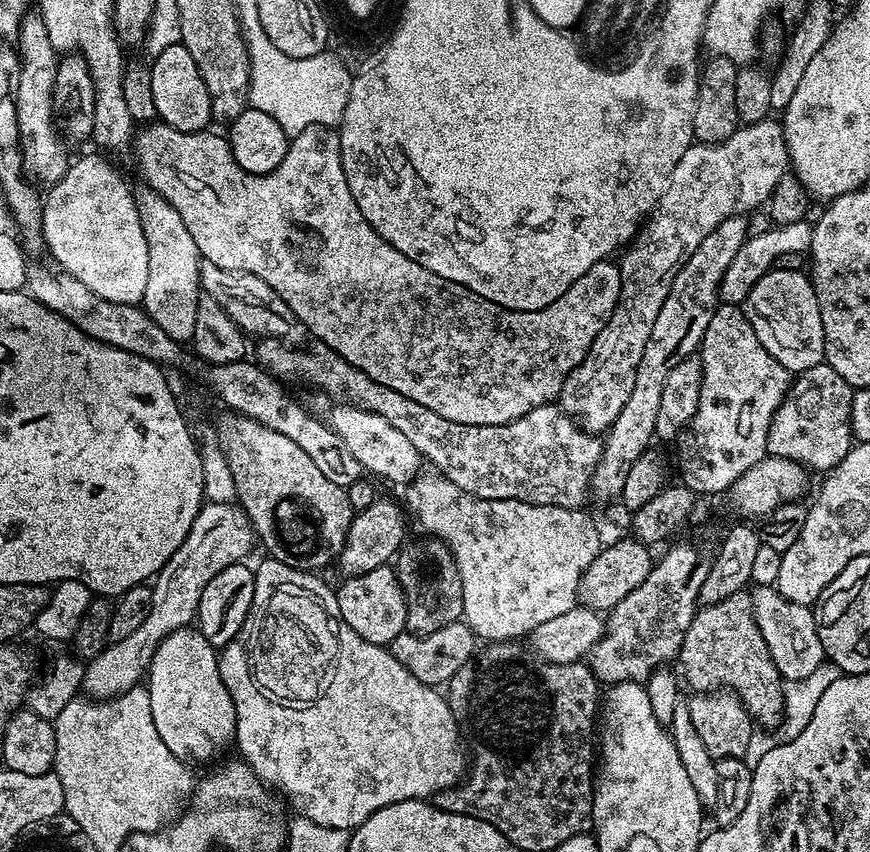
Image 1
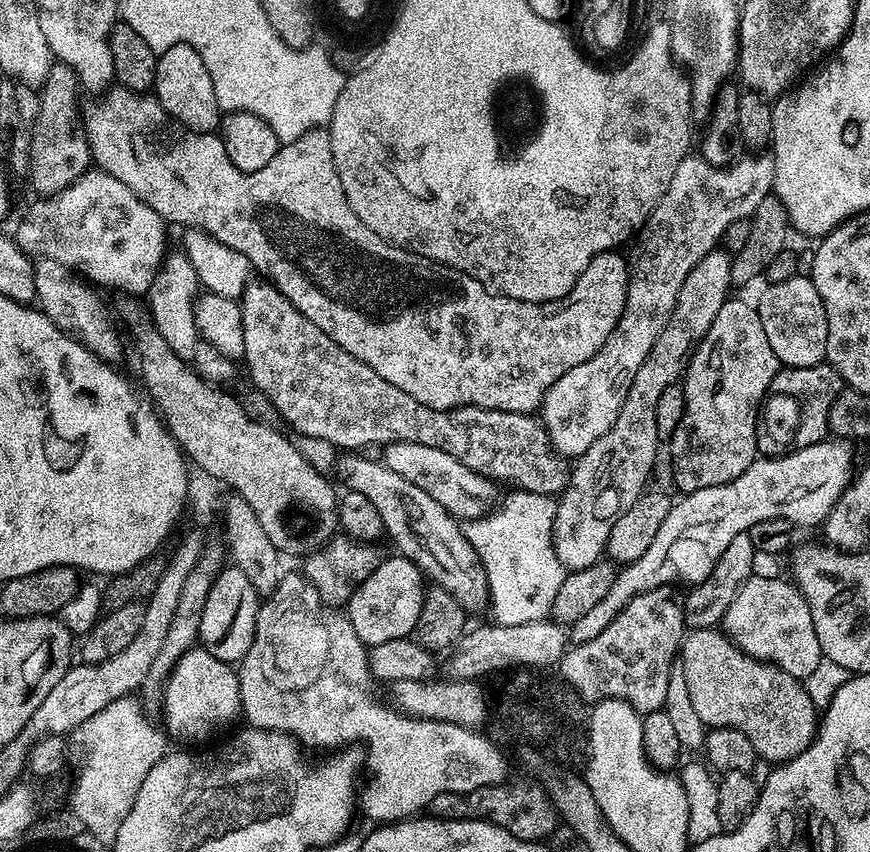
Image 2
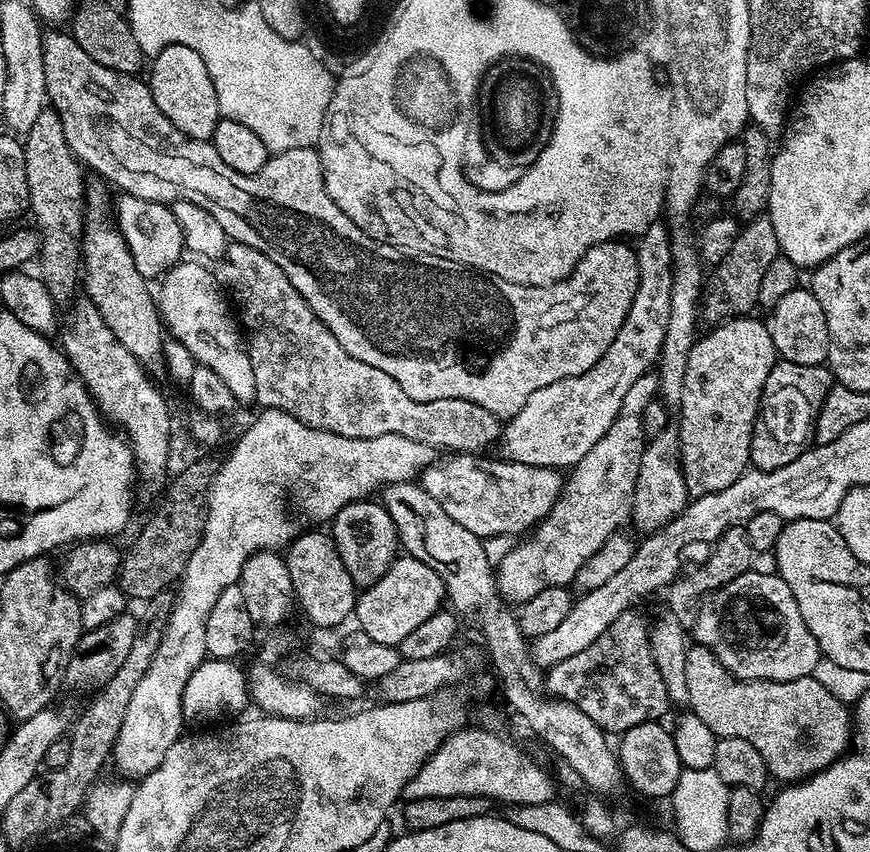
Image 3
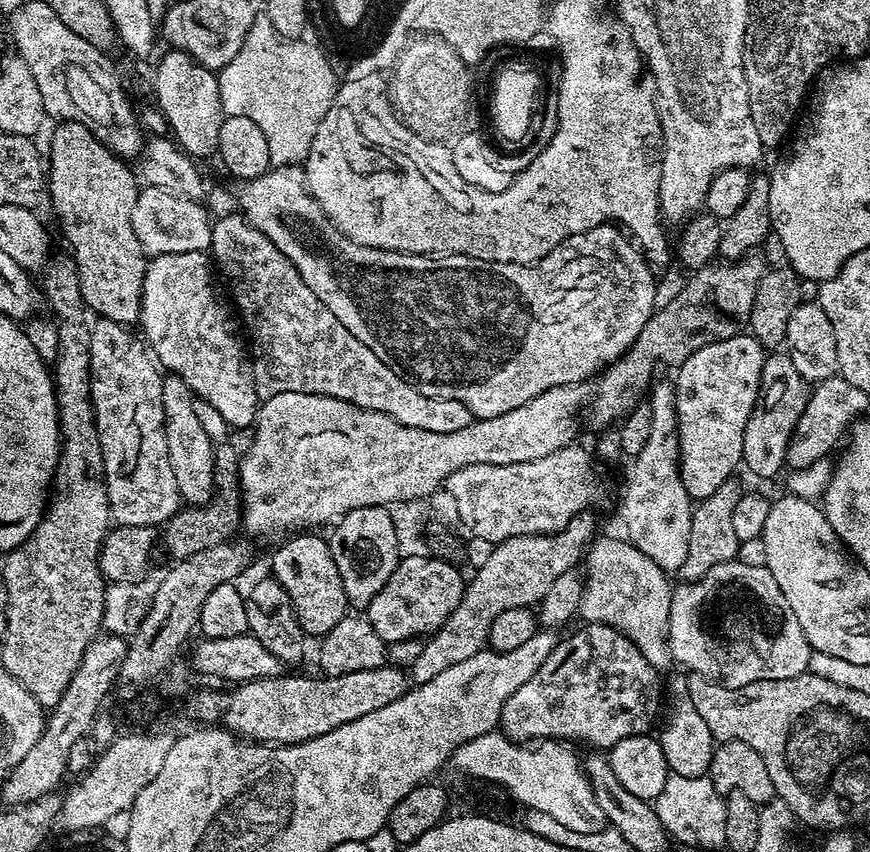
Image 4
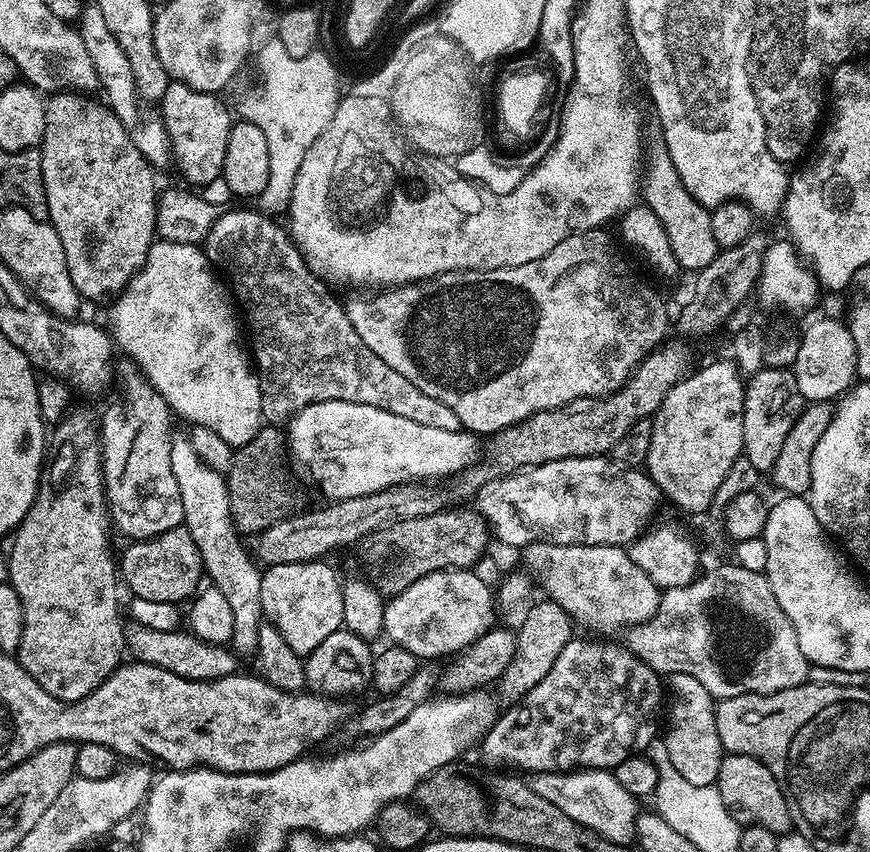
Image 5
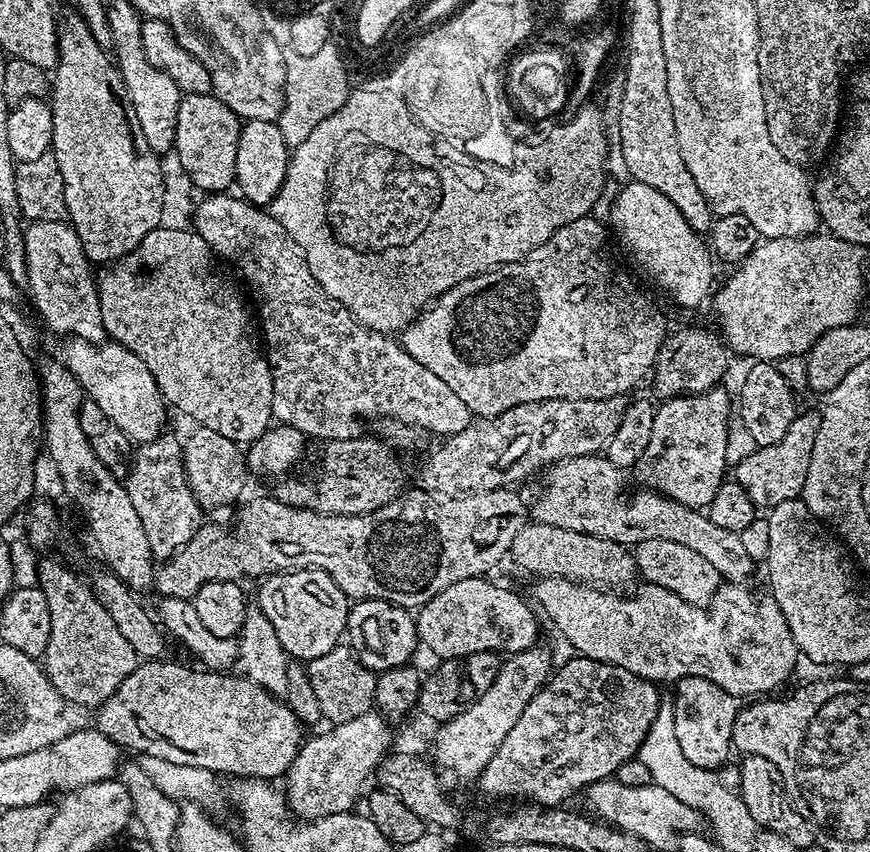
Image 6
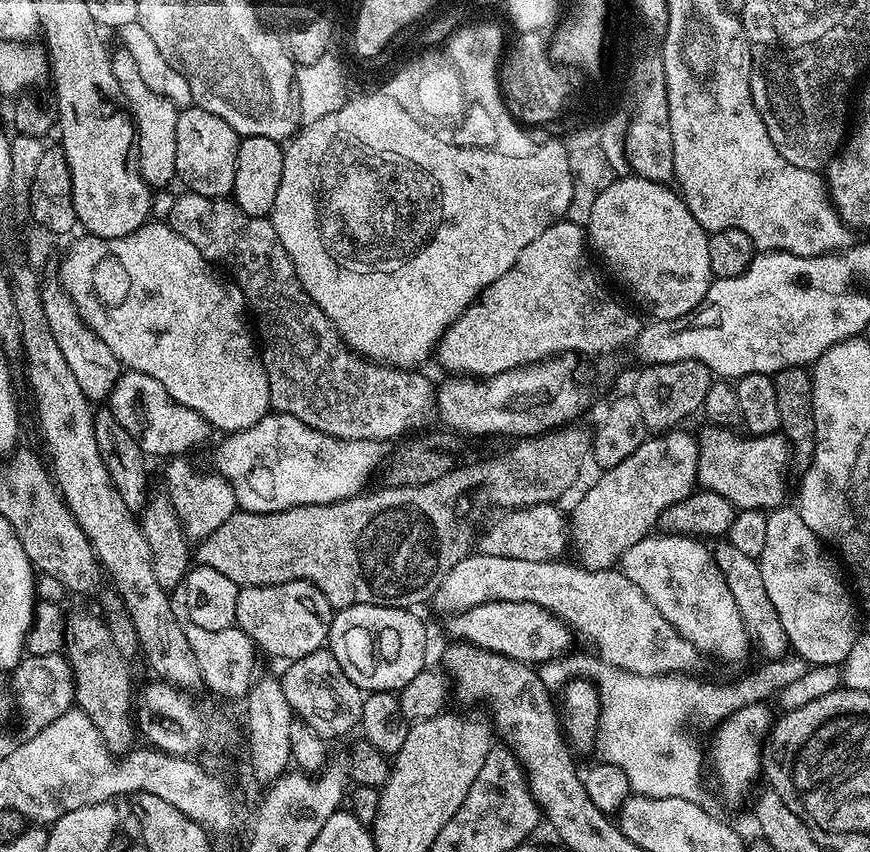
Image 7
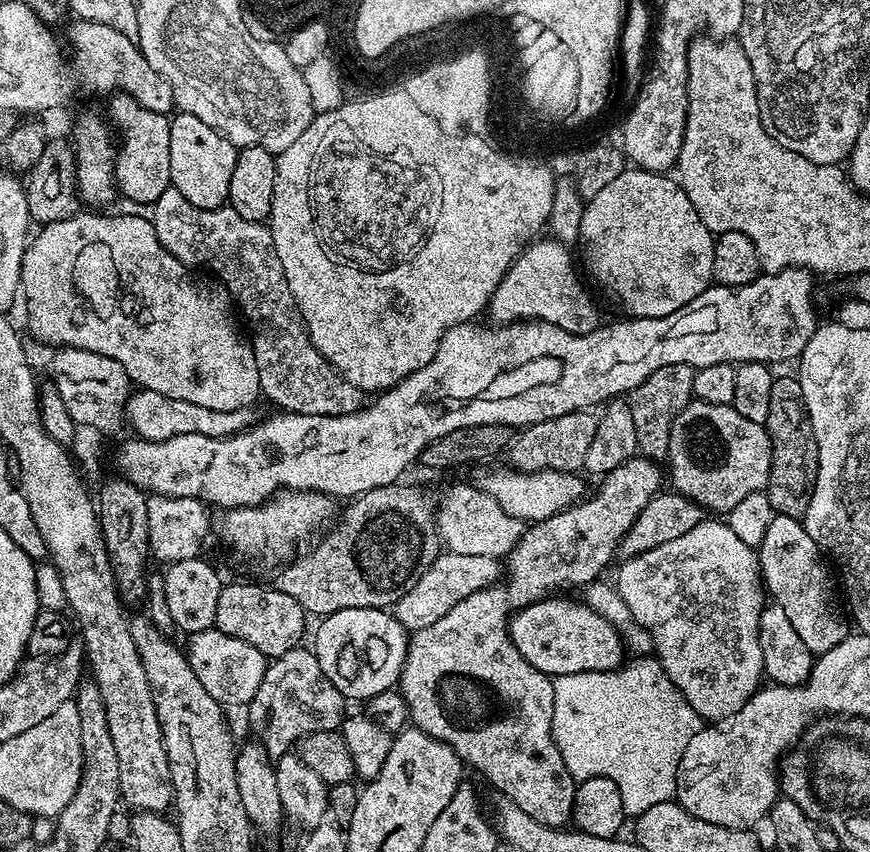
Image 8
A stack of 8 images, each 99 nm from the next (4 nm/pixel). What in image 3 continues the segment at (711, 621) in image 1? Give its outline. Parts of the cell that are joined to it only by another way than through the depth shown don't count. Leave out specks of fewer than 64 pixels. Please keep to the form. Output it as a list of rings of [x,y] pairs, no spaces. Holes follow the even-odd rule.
[[[693,643],[686,654],[686,694],[690,712],[700,718],[717,738],[729,733],[746,736],[751,746],[762,754],[769,777],[776,779],[777,776],[784,780],[780,782],[806,780],[808,775],[804,770],[815,770],[817,773],[830,767],[849,751],[854,735],[854,716],[849,705],[834,698],[834,694],[830,694],[830,690],[826,690],[826,686],[822,686],[822,682],[818,682],[812,675],[794,678],[790,682],[738,680],[724,669],[718,658],[714,658],[710,649],[698,643]]]

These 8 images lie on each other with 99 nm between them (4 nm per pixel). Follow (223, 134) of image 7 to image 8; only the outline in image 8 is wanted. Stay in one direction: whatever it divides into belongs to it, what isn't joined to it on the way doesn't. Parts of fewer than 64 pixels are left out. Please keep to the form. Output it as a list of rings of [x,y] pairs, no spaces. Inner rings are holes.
[[[177,111],[170,120],[171,187],[180,191],[182,198],[195,208],[225,207],[237,151],[235,144],[231,144],[218,130],[206,126],[202,118]]]

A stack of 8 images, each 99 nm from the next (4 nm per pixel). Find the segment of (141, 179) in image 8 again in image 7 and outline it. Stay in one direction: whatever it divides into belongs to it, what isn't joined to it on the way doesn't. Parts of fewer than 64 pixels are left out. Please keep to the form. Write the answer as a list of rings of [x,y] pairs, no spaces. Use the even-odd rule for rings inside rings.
[[[122,46],[117,47],[117,52],[115,49],[111,53],[111,57],[114,78],[118,81],[118,87],[121,88],[122,94],[126,98],[136,125],[134,152],[138,157],[140,173],[149,188],[159,190],[163,184],[177,179],[176,131],[178,130],[180,112],[174,106],[174,102],[170,102],[170,98],[166,98],[162,94],[150,90],[150,86],[146,86],[146,81],[142,79],[142,73],[138,71],[138,65],[134,62],[134,57],[130,55],[130,50],[126,50]]]

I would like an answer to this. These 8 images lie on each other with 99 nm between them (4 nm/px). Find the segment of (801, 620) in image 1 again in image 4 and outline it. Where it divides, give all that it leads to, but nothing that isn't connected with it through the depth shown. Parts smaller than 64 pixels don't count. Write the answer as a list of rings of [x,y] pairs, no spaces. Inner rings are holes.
[[[738,558],[714,566],[698,580],[684,582],[673,587],[667,629],[668,652],[677,665],[689,668],[689,673],[705,676],[728,688],[750,686],[754,682],[785,680],[801,676],[808,671],[812,647],[808,645],[786,594],[778,590],[774,574],[766,566],[746,566]]]

